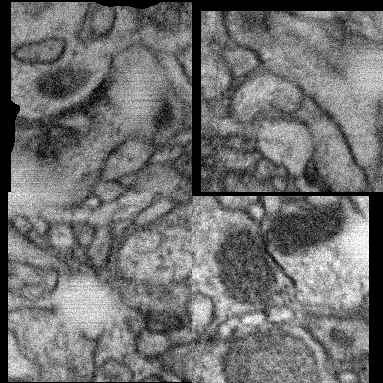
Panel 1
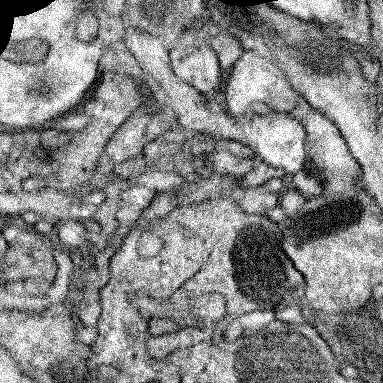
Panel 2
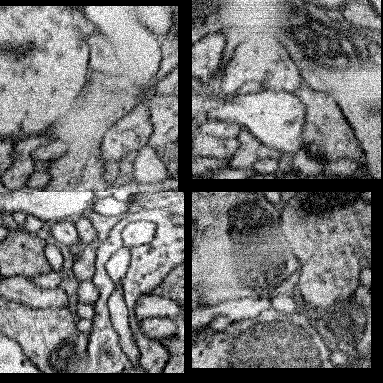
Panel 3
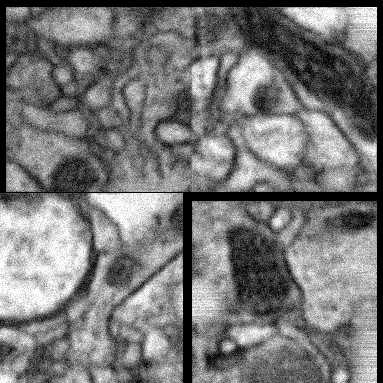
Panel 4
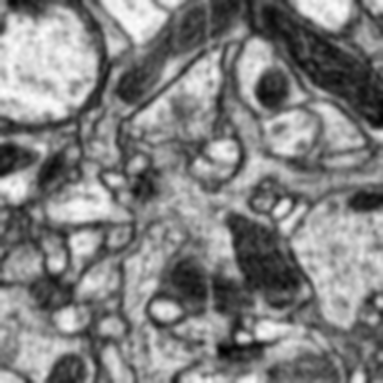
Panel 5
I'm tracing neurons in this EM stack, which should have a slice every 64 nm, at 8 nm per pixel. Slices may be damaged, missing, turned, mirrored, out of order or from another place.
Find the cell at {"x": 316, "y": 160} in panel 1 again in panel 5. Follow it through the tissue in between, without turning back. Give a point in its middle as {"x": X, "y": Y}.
{"x": 343, "y": 133}

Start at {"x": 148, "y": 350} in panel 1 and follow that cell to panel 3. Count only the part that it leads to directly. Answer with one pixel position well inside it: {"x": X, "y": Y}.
{"x": 157, "y": 329}

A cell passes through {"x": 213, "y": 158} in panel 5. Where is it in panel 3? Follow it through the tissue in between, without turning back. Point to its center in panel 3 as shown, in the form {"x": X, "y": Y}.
{"x": 221, "y": 129}

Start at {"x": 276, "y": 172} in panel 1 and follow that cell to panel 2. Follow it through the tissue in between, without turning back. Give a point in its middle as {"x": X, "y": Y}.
{"x": 260, "y": 174}

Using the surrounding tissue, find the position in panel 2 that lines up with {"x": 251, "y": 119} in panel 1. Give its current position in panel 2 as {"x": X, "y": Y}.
{"x": 249, "y": 121}

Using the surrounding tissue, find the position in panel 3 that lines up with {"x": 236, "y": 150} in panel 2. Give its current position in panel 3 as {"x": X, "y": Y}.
{"x": 222, "y": 130}

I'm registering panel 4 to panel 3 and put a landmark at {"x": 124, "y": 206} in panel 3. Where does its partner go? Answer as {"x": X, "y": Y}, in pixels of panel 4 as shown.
{"x": 140, "y": 28}

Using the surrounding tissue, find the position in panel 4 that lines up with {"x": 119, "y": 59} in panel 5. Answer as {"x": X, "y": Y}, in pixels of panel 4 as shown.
{"x": 107, "y": 246}

